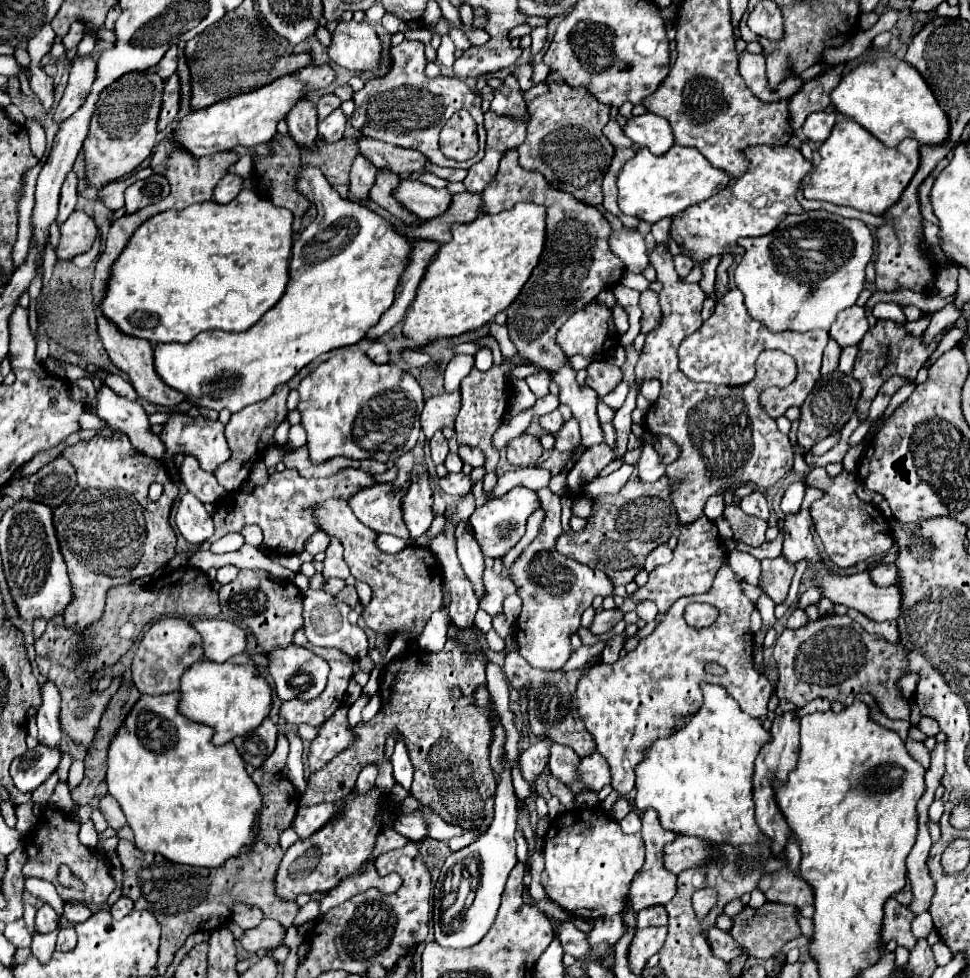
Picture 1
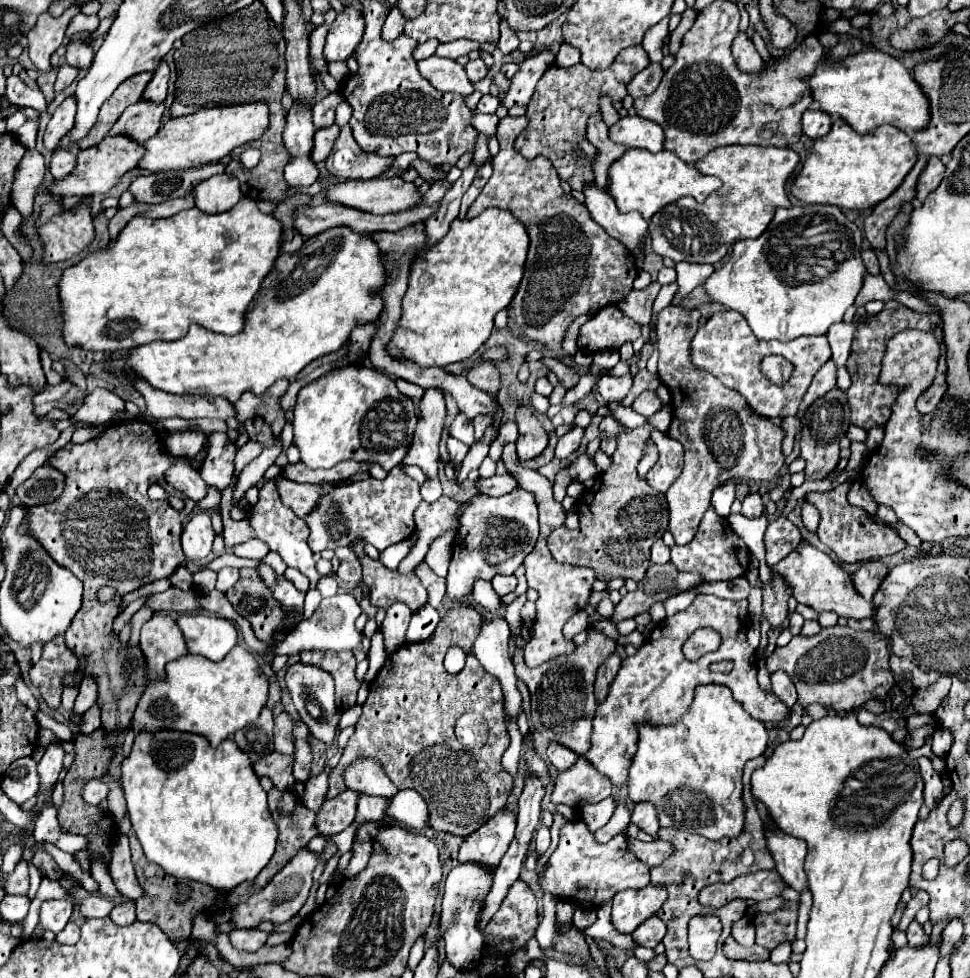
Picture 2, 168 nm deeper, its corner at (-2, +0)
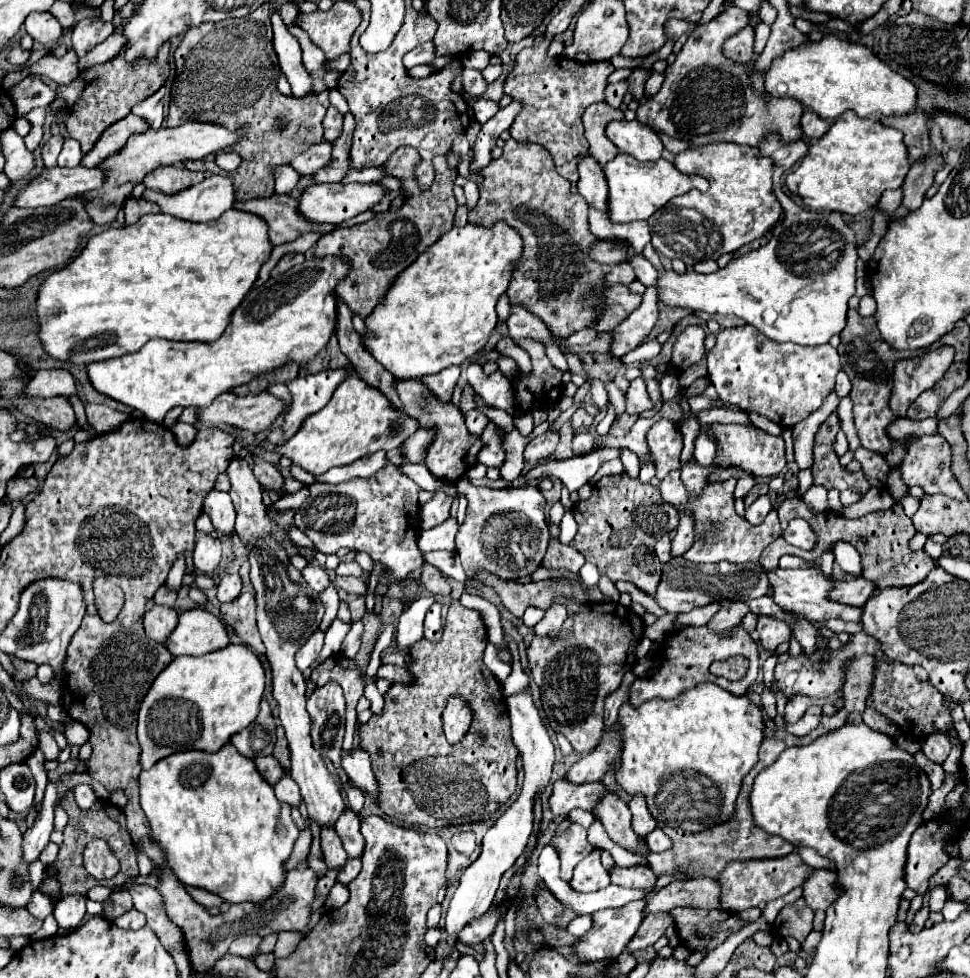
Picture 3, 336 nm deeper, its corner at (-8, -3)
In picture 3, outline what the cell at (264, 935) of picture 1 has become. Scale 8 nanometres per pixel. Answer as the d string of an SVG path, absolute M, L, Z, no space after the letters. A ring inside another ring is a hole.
M240 935L232 941L230 945L230 953L238 955L238 957L252 957L254 951L260 945L260 937L258 935Z

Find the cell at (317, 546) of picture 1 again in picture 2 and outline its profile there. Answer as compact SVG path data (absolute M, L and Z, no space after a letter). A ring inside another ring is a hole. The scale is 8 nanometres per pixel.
M402 464L394 466L384 480L368 478L348 486L336 486L332 494L322 498L318 508L304 518L310 526L308 544L312 552L322 552L326 548L334 550L338 546L348 546L356 538L364 538L368 544L384 550L414 534L414 510L420 502L420 484L404 472Z

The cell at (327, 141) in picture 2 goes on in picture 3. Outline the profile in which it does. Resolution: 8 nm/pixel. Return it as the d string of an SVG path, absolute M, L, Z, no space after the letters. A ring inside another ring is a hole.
M322 141L318 145L312 145L306 153L300 153L298 157L294 157L294 161L290 161L290 165L300 175L312 175L330 161L330 151L332 151L332 143Z

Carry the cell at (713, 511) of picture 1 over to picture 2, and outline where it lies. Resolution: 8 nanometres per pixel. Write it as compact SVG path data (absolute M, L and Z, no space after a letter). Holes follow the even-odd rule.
M722 484L714 490L712 494L712 508L716 510L716 514L720 518L728 518L730 516L730 506L734 502L734 490L736 486L734 484Z

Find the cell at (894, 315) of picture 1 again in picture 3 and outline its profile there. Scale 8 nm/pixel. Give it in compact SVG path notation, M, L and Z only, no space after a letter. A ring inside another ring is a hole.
M864 295L864 297L860 299L858 313L860 313L862 317L870 317L870 315L874 315L874 311L876 311L876 301L874 301L874 297L872 297L872 295Z

